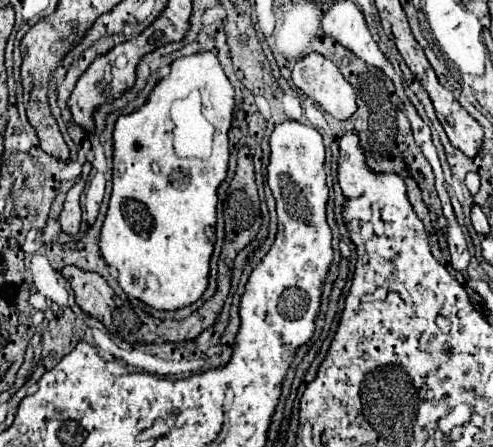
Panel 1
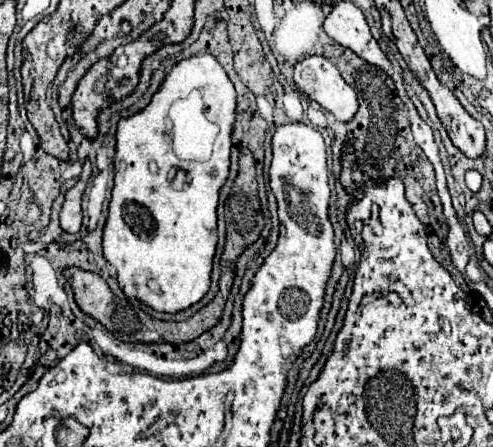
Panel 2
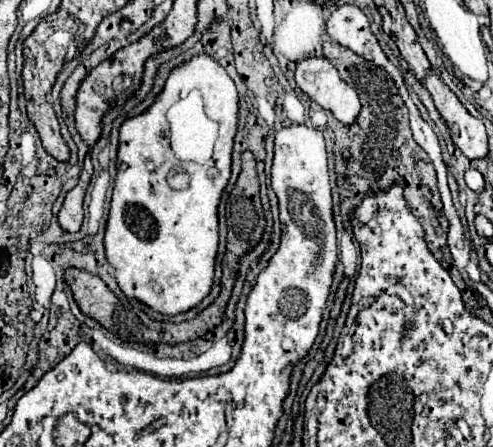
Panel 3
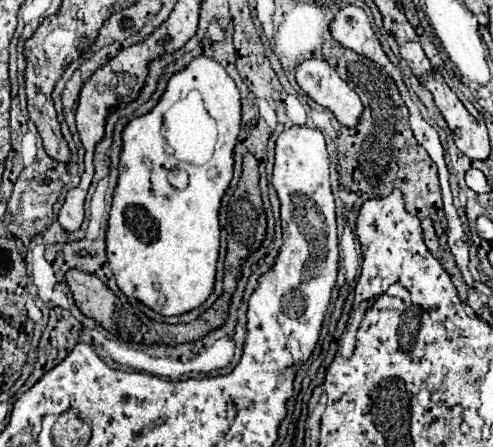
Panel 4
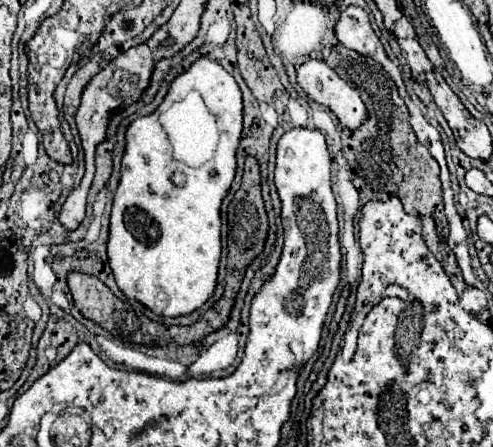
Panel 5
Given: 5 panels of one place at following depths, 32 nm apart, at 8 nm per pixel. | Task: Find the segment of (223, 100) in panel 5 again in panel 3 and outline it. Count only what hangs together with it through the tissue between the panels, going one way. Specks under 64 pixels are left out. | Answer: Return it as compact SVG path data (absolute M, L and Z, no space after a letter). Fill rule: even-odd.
M208 54L194 56L188 62L176 66L170 72L162 92L156 96L154 104L146 112L128 118L120 124L120 144L116 160L118 174L110 202L110 216L104 232L104 248L108 262L116 270L116 282L128 298L136 298L162 314L180 314L194 308L208 296L214 278L214 258L218 252L218 202L230 178L230 156L236 124L236 86L232 78L226 74L226 70ZM172 168L184 168L188 172L190 184L186 190L170 188L168 172Z

